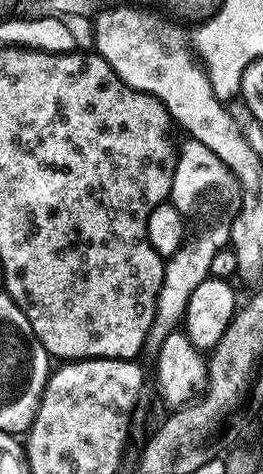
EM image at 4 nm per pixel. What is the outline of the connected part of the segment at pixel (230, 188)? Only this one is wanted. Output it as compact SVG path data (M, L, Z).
M187 139L185 143L186 145L181 145L178 161L174 167L174 181L172 182L169 203L176 206L176 210L185 220L188 235L183 240L180 250L176 250L176 254L165 261L166 269L156 302L154 321L150 327L150 333L146 335L144 347L145 351L150 352L150 354L157 354L164 338L168 338L168 334L175 331L183 323L188 298L192 298L192 290L196 290L196 286L200 286L200 282L204 282L210 276L212 258L216 258L219 250L229 245L230 227L234 221L236 206L241 205L242 202L241 186L238 184L238 179L234 176L232 170L220 158L216 158L216 154L212 154L212 150L208 150L208 146L191 139Z

